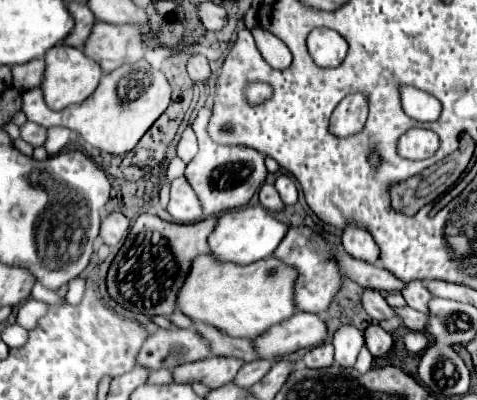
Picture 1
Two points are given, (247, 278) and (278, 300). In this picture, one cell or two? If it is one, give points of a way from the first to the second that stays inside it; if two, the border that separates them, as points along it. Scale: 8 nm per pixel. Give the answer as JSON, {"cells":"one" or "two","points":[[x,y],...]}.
{"cells":"one","points":[[264,290]]}

